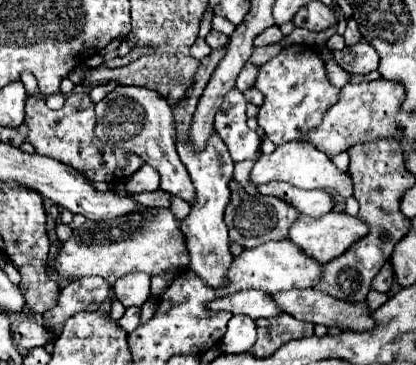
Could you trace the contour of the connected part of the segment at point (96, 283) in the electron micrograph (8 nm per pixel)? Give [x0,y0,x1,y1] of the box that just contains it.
[42,276,112,332]

